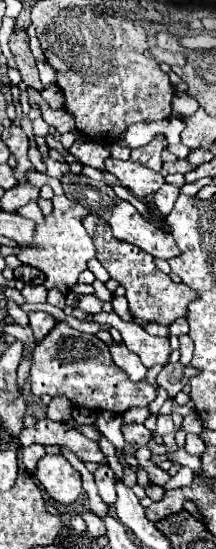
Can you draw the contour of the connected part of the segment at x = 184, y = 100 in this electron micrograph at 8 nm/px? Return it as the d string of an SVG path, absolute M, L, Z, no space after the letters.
M177 92L173 96L173 116L177 118L185 118L185 116L193 116L193 112L197 112L199 102L189 96L187 92Z

